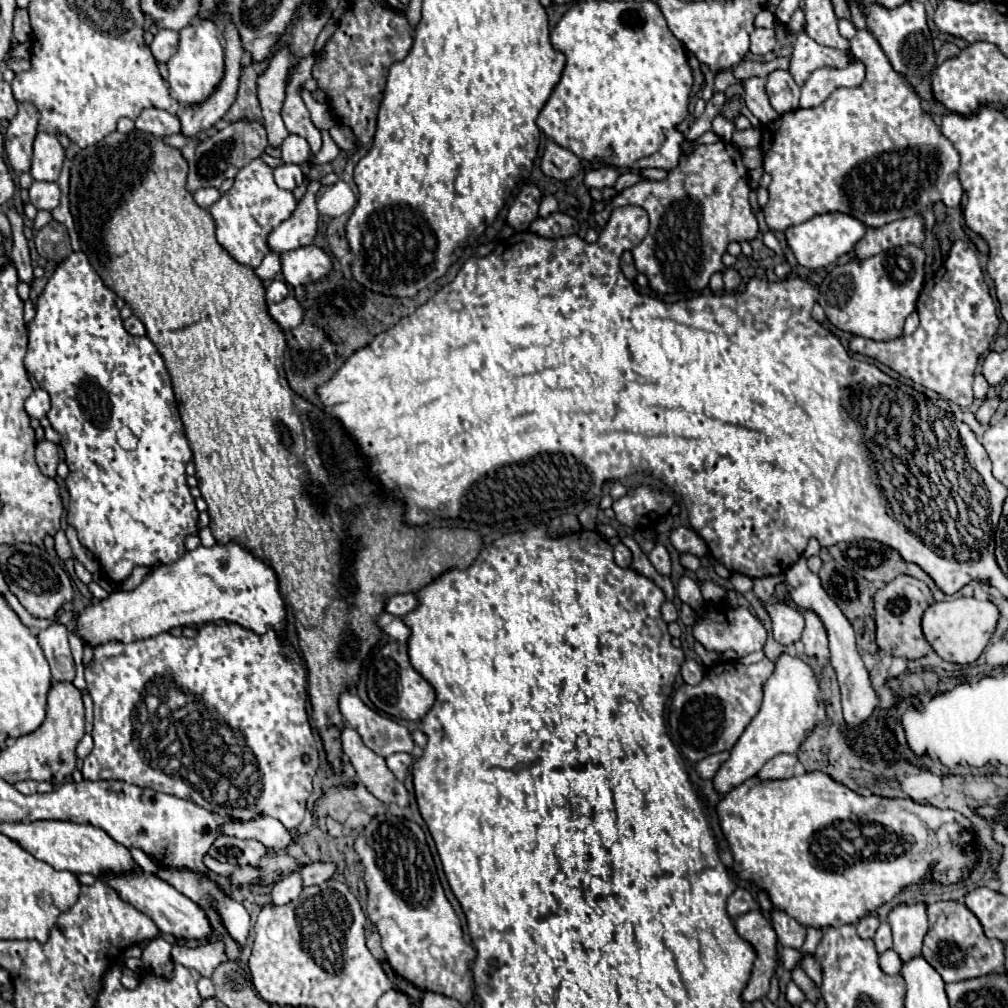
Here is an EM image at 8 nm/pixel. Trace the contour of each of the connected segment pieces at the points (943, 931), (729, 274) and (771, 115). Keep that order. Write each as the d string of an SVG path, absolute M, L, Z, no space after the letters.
M938 901L928 905L930 929L924 937L922 955L942 975L946 983L972 979L988 973L1004 971L1004 943L988 939L982 931L980 921L960 901Z
M728 267L728 269L722 271L722 275L724 275L724 287L726 287L726 291L734 291L740 285L740 275L738 275L736 269Z
M751 77L743 82L744 103L764 125L780 119L780 115L772 111L772 105L768 103L765 84L766 79L760 77Z

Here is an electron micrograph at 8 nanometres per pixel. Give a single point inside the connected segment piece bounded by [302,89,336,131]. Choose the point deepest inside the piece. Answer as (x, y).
(322, 117)

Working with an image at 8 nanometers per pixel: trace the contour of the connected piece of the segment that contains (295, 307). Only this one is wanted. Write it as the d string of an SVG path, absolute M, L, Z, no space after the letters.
M286 297L280 303L270 303L268 305L270 317L282 327L282 329L294 329L302 323L304 319L304 307L296 297Z

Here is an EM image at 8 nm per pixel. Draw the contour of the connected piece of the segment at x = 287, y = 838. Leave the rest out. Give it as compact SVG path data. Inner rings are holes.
M262 817L252 823L228 823L220 827L222 835L232 835L238 839L256 839L264 843L272 851L284 851L290 843L294 843L292 833L272 817Z

